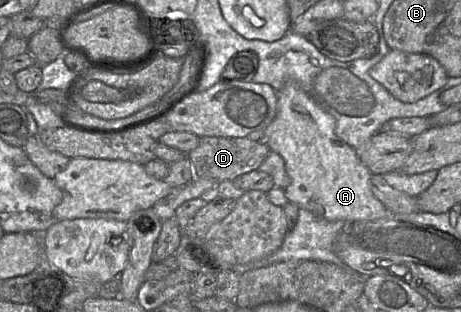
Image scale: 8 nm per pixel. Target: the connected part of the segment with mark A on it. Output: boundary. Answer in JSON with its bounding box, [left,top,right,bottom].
[264,81,388,222]

